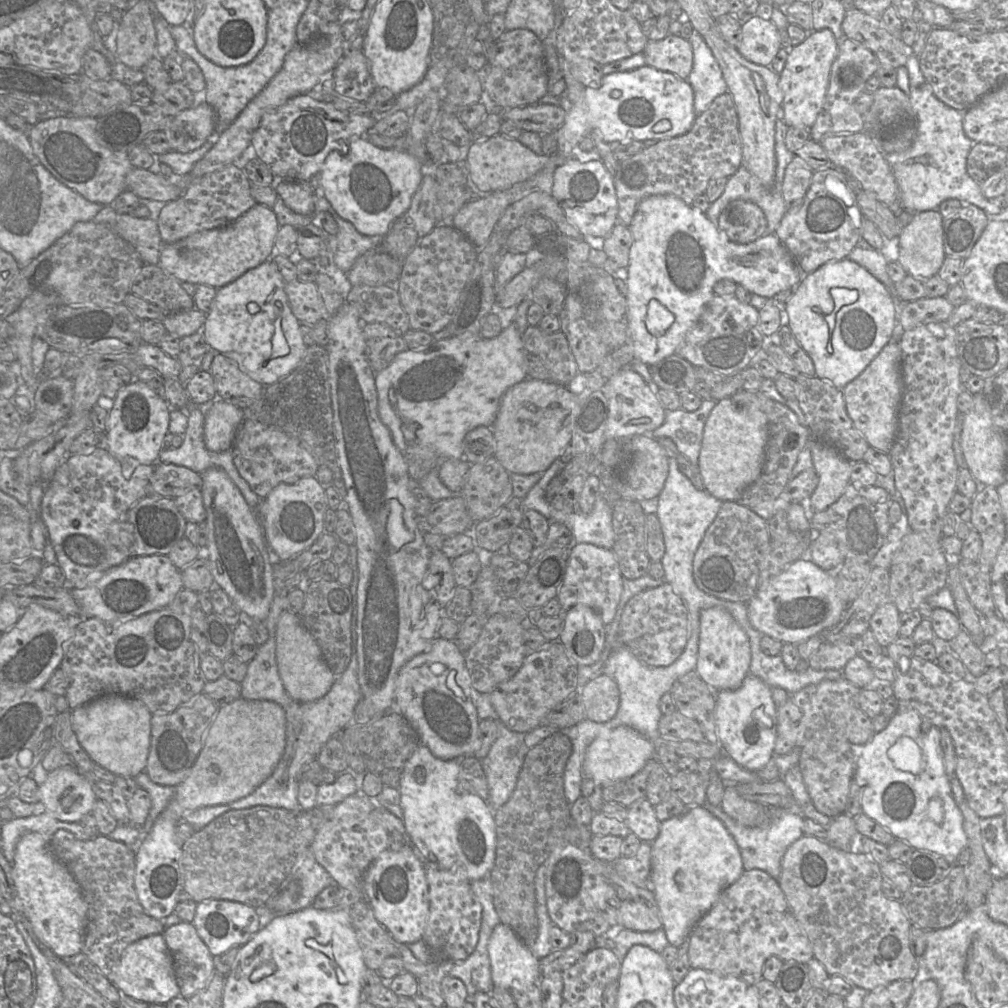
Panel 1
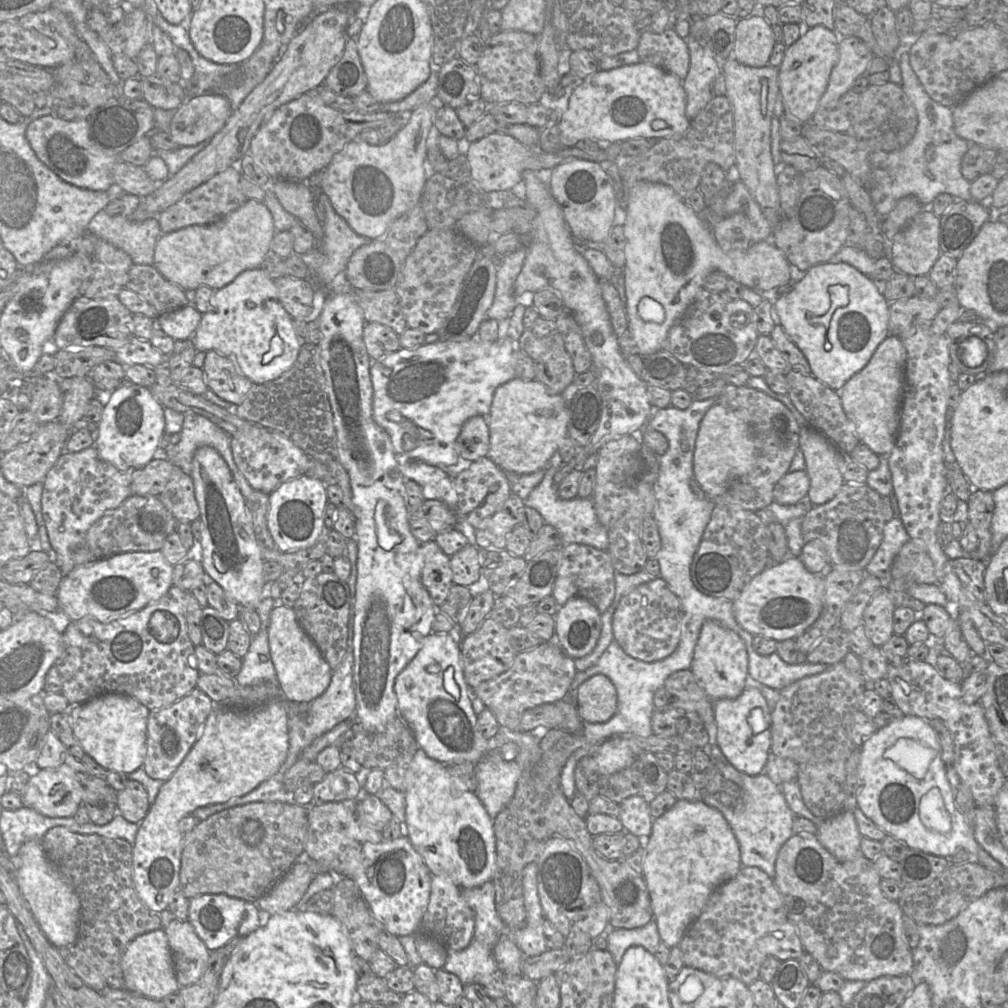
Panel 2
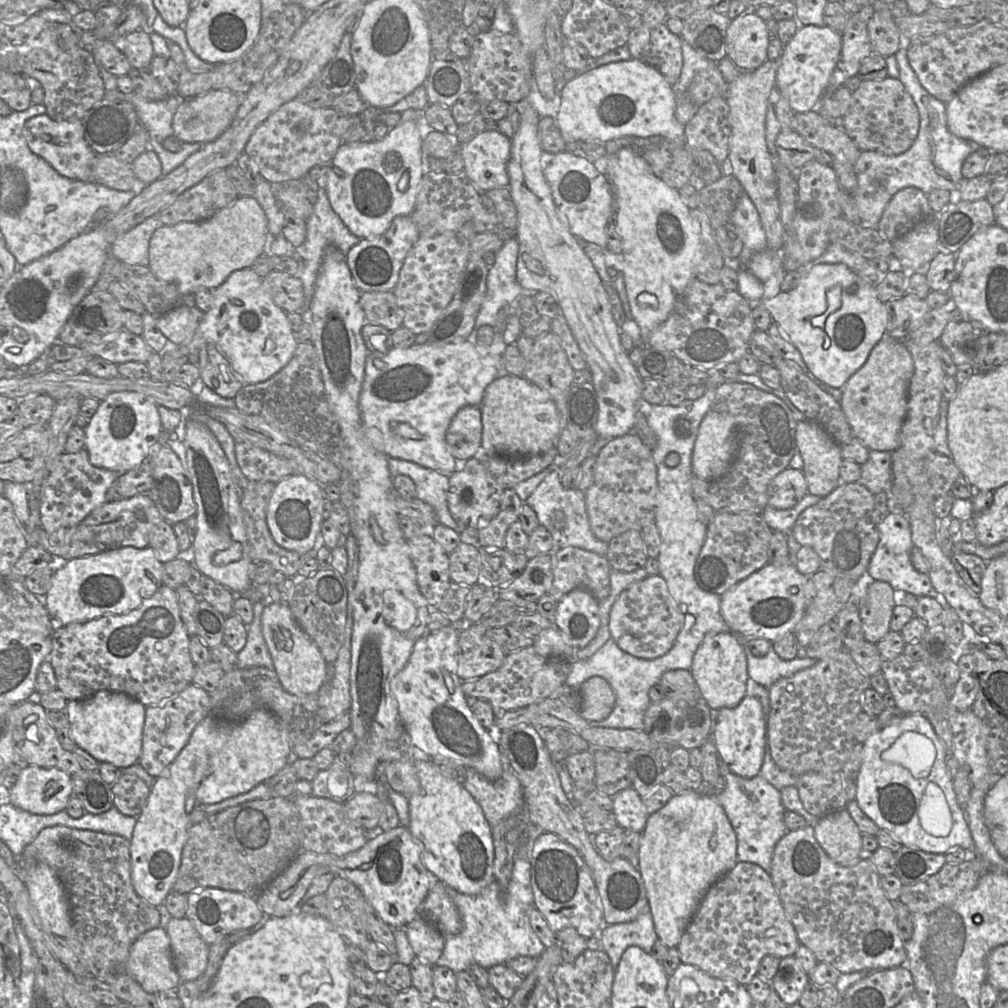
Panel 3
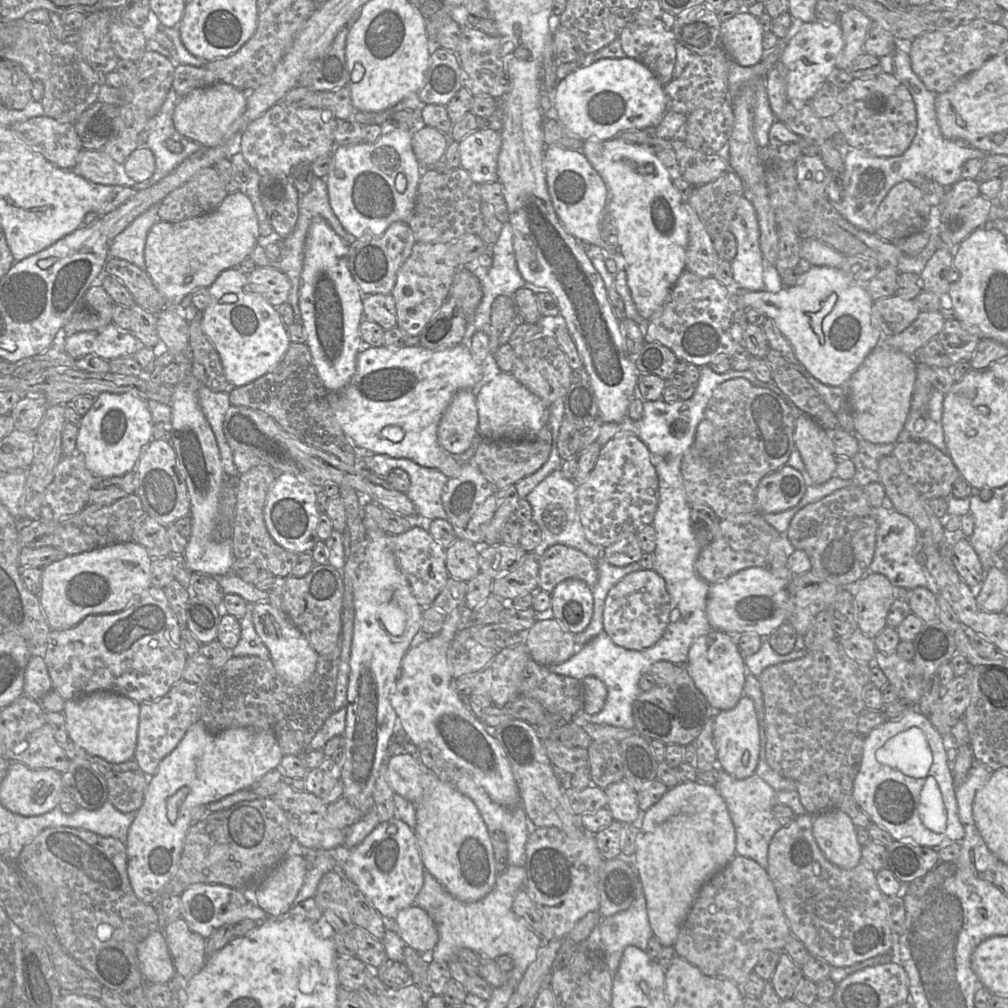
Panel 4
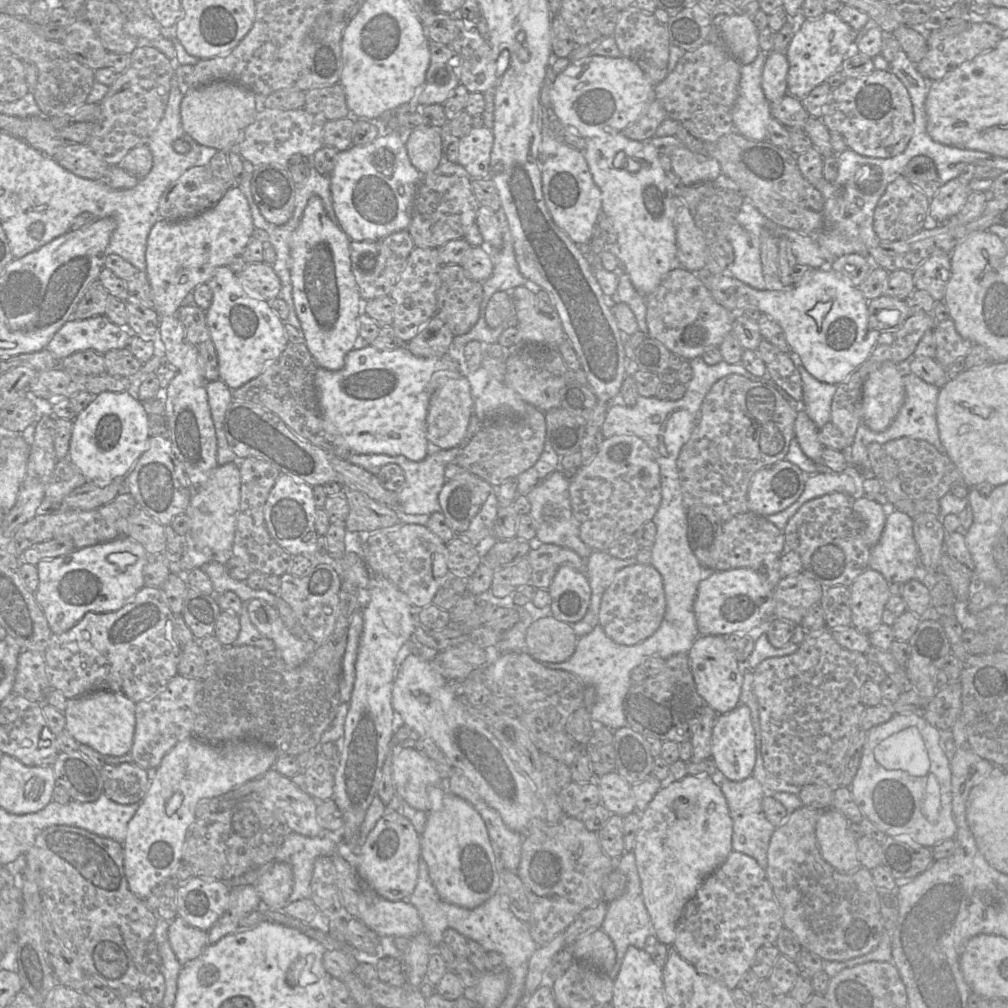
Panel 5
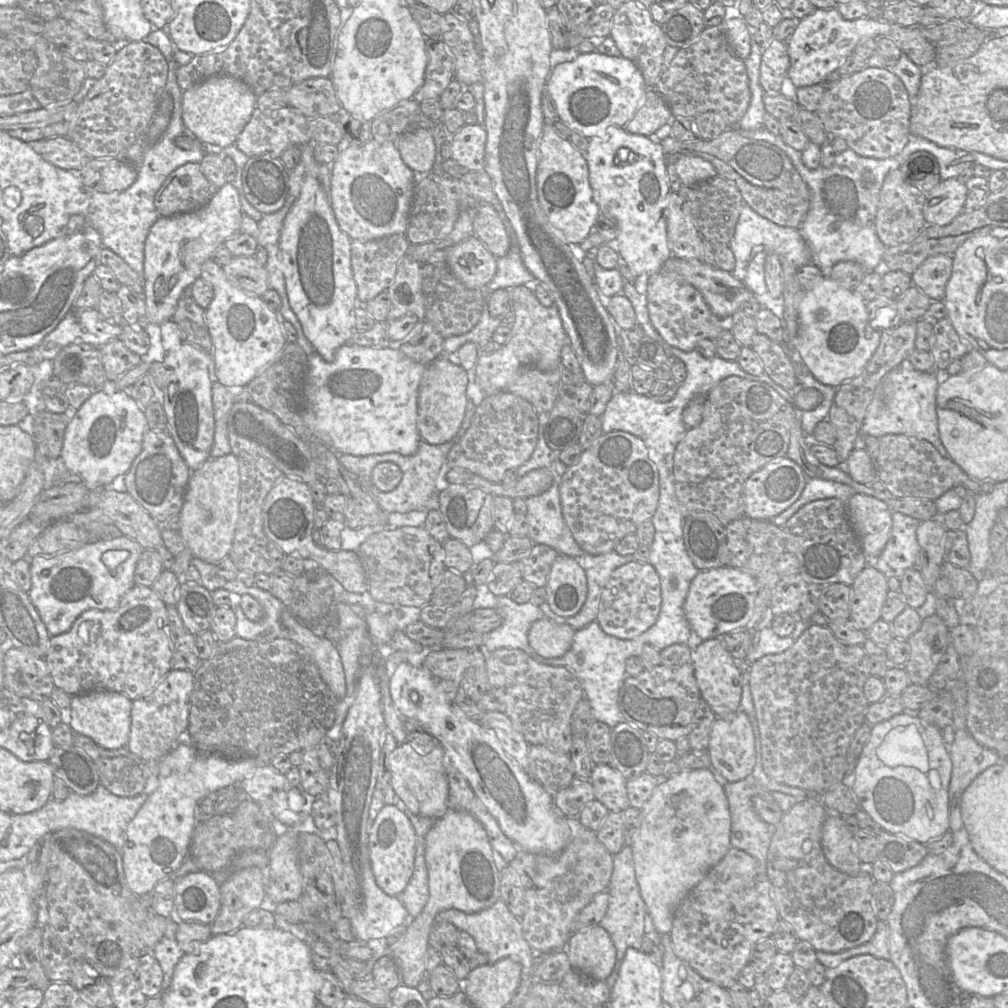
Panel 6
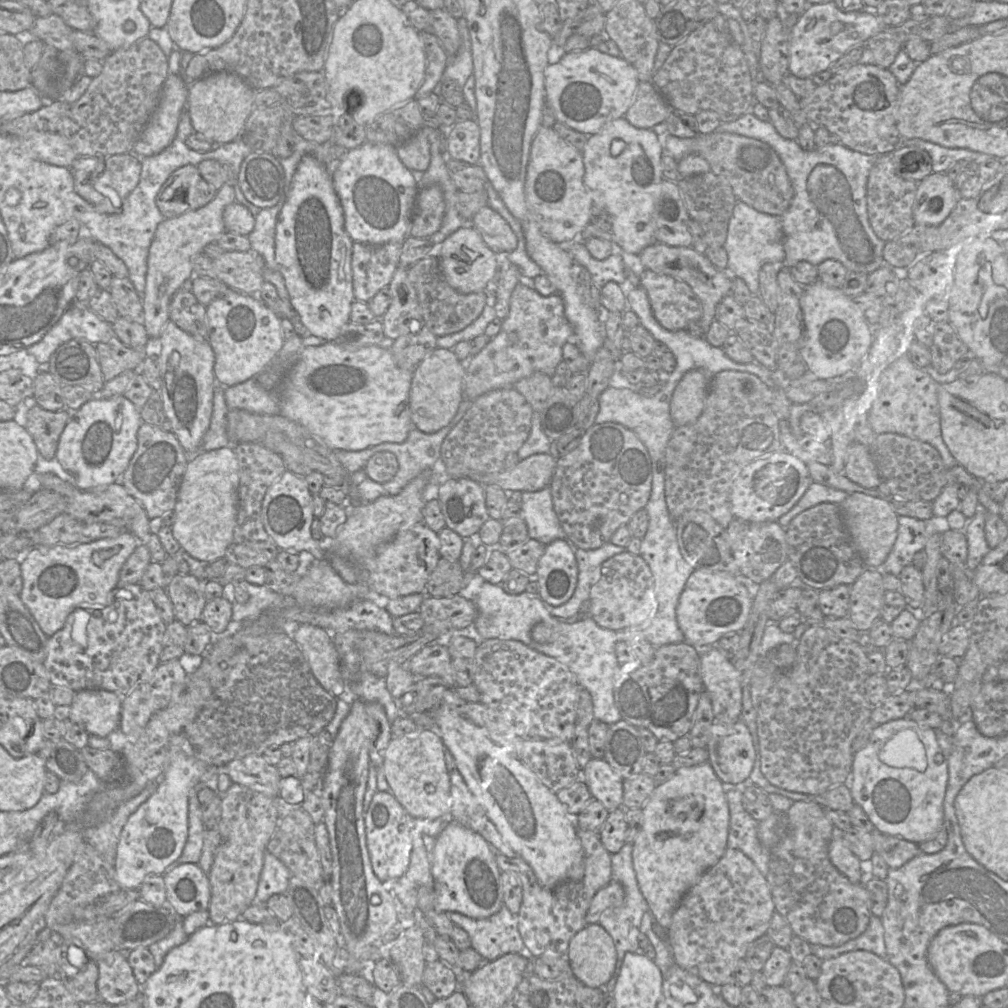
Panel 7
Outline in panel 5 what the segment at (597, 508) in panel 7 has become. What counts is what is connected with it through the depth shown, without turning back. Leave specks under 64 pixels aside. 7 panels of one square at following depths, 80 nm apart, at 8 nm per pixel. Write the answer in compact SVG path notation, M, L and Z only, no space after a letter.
M615 435L604 439L592 462L581 466L569 479L571 509L578 523L579 535L592 551L607 552L622 536L634 535L645 522L653 519L661 502L659 465L648 445L634 435Z

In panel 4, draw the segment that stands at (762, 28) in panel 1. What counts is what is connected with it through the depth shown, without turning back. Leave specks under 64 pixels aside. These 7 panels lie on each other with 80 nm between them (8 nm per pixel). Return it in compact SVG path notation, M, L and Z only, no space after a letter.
M748 12L737 13L721 22L721 46L729 58L742 67L759 63L764 55L764 31L758 18Z

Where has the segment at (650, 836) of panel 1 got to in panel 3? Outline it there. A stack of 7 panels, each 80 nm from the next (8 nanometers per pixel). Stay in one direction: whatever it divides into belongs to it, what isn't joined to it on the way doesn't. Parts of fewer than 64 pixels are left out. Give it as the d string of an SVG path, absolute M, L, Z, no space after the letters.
M631 786L611 797L613 811L618 825L625 830L642 833L645 829L648 814L642 798Z

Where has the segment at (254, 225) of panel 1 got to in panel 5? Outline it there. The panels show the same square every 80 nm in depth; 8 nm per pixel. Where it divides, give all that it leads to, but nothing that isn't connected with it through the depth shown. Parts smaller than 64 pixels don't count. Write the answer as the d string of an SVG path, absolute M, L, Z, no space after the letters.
M237 185L226 190L223 197L210 209L180 220L161 219L152 226L146 244L146 274L150 283L153 308L160 316L175 315L183 299L198 285L206 284L215 269L229 264L240 256L249 240L253 237L254 225L250 206Z

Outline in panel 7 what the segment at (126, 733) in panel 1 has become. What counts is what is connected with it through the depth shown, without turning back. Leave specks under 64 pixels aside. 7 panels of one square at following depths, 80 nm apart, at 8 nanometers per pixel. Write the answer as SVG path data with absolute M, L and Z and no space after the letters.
M103 689L75 692L70 708L70 720L89 735L109 737L119 729L122 697L115 692Z

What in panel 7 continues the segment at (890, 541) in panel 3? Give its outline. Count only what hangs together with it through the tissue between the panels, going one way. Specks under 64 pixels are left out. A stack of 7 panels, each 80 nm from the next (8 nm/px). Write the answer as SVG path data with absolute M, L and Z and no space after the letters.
M897 516L897 536L885 561L877 567L866 567L881 575L889 573L898 577L905 566L912 565L914 554L924 549L929 536L925 531L926 520Z

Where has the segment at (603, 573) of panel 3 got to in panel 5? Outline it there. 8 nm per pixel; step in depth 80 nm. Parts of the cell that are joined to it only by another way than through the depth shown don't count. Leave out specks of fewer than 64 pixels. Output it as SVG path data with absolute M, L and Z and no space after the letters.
M534 544L527 555L531 565L530 584L535 589L549 589L561 566L571 566L586 573L586 561L573 550L554 544Z

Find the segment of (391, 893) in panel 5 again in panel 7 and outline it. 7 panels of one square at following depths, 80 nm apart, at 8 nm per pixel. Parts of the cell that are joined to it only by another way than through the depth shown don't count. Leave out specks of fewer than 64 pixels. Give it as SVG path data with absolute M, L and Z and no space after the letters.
M377 791L365 814L367 848L372 868L382 883L397 880L408 869L413 848L411 830L415 819L391 793Z

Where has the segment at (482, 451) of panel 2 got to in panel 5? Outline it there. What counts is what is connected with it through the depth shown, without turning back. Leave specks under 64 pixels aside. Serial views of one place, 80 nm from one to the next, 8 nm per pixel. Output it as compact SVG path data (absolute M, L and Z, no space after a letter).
M460 374L458 377L447 378L441 382L430 398L426 418L430 446L440 449L457 447L465 437L473 413L474 399L466 376Z

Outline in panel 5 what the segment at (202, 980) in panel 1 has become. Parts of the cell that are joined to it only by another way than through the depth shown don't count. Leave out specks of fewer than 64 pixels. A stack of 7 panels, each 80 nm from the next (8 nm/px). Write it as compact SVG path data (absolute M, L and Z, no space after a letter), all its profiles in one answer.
M179 916L170 921L168 939L182 966L201 955L208 944L207 936L206 931L188 925Z

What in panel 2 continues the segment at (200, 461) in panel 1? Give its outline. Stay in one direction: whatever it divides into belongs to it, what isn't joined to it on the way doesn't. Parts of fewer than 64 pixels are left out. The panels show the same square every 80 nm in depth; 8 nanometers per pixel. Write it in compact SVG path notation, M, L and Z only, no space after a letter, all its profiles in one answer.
M194 412L184 413L180 442L166 453L166 459L190 475L195 451L202 446L216 449L227 463L241 494L247 500L253 492L246 478L238 469L232 454L231 435L206 417Z

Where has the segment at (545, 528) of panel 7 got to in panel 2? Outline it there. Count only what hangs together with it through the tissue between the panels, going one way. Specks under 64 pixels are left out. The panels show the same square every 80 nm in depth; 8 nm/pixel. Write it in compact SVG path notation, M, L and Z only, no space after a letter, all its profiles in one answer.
M556 453L555 460L546 466L542 481L523 500L524 506L534 508L542 516L545 524L551 525L559 531L562 545L577 543L589 545L603 551L608 550L608 529L599 522L592 499L575 497L563 500L558 497L558 487L554 484L553 478L559 463L561 462L558 453Z

